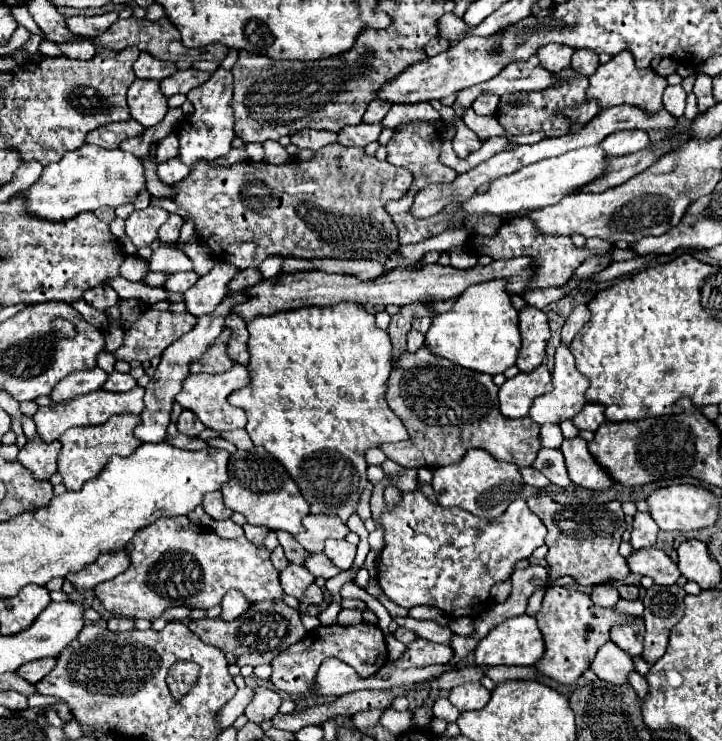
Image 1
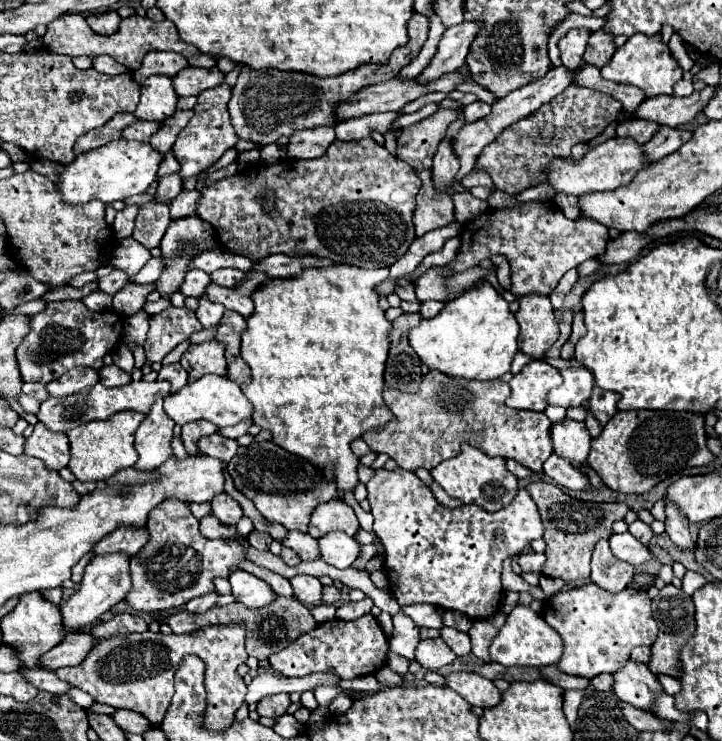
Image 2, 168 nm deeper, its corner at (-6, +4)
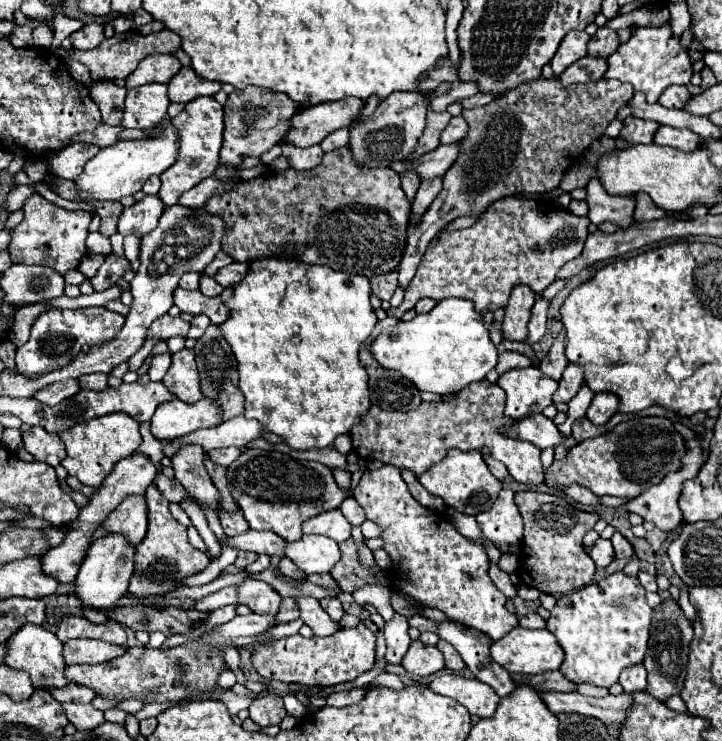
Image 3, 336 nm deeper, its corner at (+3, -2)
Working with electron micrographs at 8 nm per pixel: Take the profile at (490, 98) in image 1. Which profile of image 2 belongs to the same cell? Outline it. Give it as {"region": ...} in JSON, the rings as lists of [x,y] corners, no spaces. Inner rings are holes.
{"region":[[[474,101],[464,107],[464,123],[474,123],[474,121],[486,117],[490,111],[492,111],[490,105],[486,105],[482,101]]]}

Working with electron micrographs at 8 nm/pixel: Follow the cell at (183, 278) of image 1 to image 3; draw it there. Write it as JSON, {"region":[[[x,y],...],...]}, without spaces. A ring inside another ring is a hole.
{"region":[[[185,273],[183,277],[181,277],[181,281],[179,281],[179,287],[183,287],[183,289],[187,289],[187,291],[195,291],[195,289],[199,289],[199,273]]]}

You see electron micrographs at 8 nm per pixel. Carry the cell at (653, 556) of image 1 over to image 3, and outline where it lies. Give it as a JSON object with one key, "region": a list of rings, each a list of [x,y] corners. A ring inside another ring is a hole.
{"region":[[[597,539],[597,543],[589,549],[589,557],[595,561],[597,567],[607,567],[609,563],[615,561],[615,551],[609,539]]]}

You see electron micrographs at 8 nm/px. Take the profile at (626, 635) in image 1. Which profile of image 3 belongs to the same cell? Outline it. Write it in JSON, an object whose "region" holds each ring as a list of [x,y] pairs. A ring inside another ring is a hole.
{"region":[[[639,663],[639,665],[631,665],[627,669],[621,671],[621,677],[619,677],[619,685],[629,693],[629,691],[639,691],[639,689],[645,689],[647,687],[647,671],[645,667]]]}

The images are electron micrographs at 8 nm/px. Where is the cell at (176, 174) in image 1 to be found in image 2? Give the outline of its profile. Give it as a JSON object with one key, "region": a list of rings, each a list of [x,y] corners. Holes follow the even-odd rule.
{"region":[[[178,173],[168,175],[168,177],[162,177],[158,181],[158,191],[154,195],[154,201],[168,205],[180,191],[182,191],[182,181],[180,181],[180,175]]]}

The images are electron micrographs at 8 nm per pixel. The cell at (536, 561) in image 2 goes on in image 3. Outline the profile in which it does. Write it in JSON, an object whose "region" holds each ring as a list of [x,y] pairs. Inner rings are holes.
{"region":[[[503,553],[503,557],[499,559],[499,567],[505,571],[505,573],[513,573],[519,565],[519,557],[513,555],[513,553]]]}

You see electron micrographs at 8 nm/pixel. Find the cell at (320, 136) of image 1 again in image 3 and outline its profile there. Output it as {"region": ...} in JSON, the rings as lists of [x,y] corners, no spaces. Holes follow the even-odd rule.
{"region":[[[281,143],[281,149],[283,149],[283,155],[289,159],[291,167],[293,169],[299,169],[299,171],[307,171],[307,169],[313,169],[321,163],[321,157],[323,157],[323,149],[321,145],[311,145],[311,147],[295,147],[291,143]]]}

